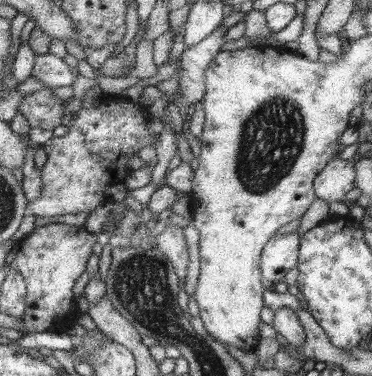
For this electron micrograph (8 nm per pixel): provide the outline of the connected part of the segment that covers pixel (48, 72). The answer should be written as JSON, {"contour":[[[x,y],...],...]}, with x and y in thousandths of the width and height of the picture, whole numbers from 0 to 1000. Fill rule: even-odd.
{"contour":[[[110,144],[110,149],[94,149],[89,154],[89,181],[78,191],[83,202],[78,207],[94,207],[110,229],[121,234],[191,234],[191,223],[207,213],[175,160],[153,154],[153,149],[137,149],[137,144]]]}

